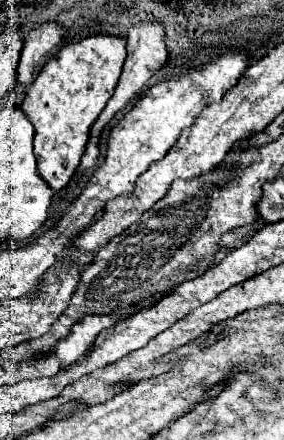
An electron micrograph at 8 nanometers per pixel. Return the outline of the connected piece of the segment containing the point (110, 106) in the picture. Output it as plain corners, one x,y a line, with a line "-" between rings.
145,20
145,22
139,22
137,26
131,26
131,30
129,30
129,34
127,34
127,58
125,58
123,72
121,72
119,84
117,84
117,88
115,88
115,94
113,94
111,100
107,102
107,106
101,110
99,118
95,120
95,124
93,124
93,128
91,128
91,138
89,138
89,144
87,144
87,152
83,154
81,164
79,164
75,176
71,178
71,182
67,184
67,188
63,188
63,192
59,192
59,194
53,196
53,202
51,202
53,208
59,208
61,198
67,196
69,192
73,192
73,190
79,186
79,180
81,180
83,172
89,170
89,168
93,168
93,166
97,164
97,158
99,158
99,140
101,140
103,128
113,120
113,116
115,116
119,110
123,110
123,108
137,96
137,92
141,92
141,90
147,86
147,82
153,78
153,74
167,62
167,50
165,50
163,36
165,36
163,26
161,26
159,22
153,22
153,20

